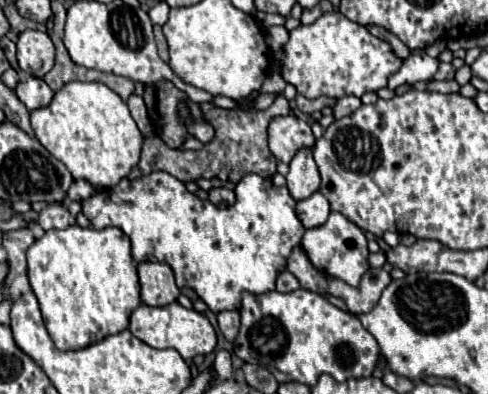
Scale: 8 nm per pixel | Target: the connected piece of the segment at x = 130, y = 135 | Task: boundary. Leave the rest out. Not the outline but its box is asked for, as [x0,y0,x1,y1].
[30,82,142,190]

